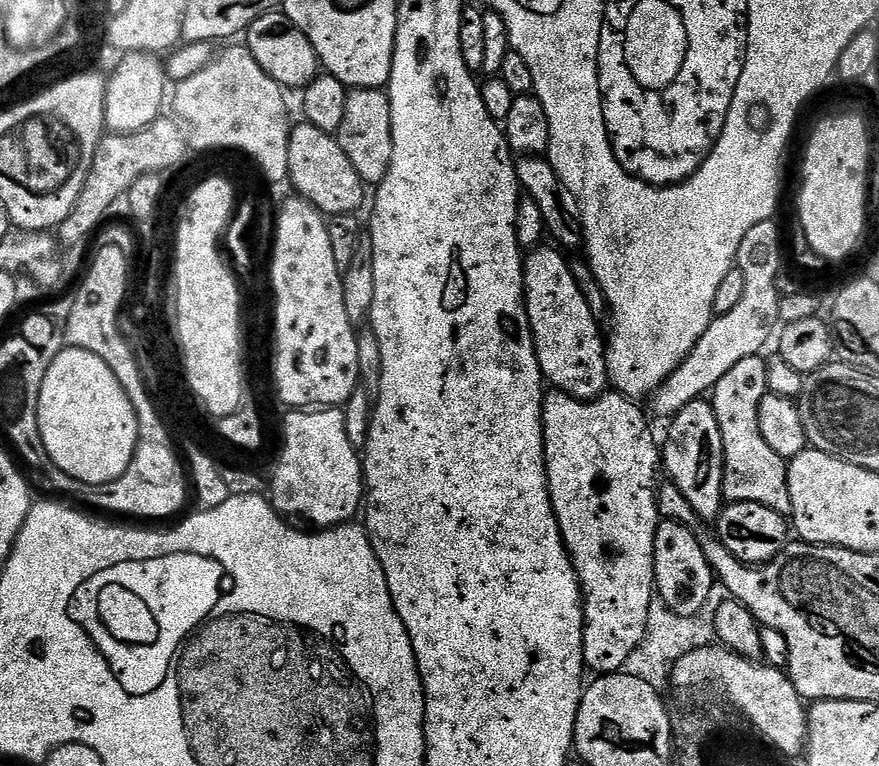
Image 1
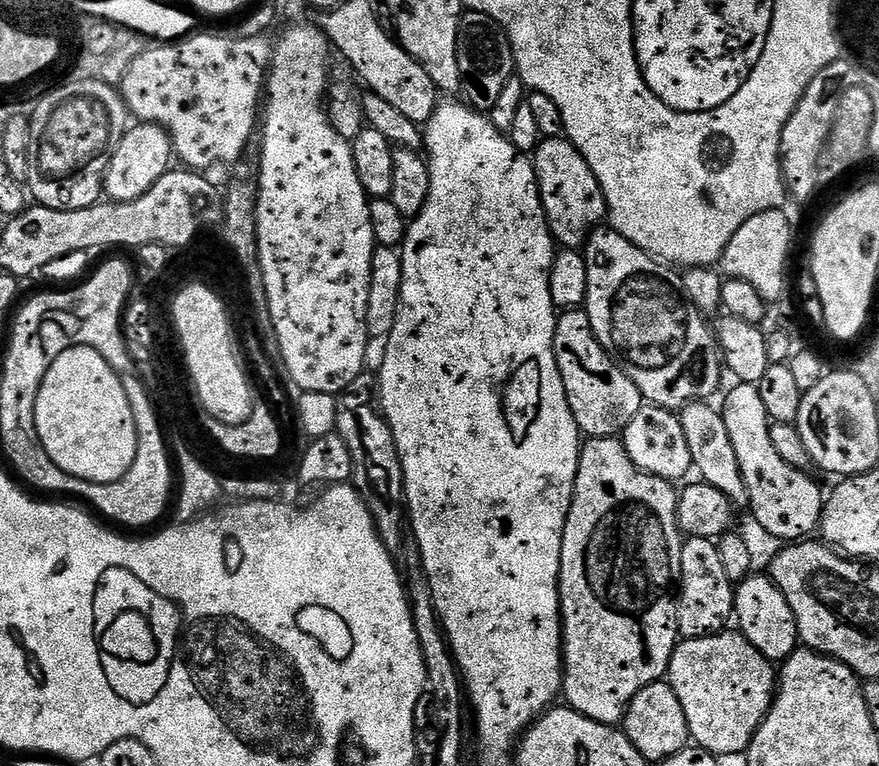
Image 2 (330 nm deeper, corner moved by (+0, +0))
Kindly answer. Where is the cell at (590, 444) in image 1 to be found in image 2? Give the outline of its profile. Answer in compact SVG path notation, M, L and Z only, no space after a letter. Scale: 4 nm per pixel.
M601 436L587 441L580 449L578 474L572 495L572 509L566 518L562 538L562 558L560 559L560 614L562 617L562 655L564 657L564 687L562 696L567 707L599 724L619 725L628 713L628 704L646 686L663 681L668 675L668 663L678 643L676 626L677 597L674 585L680 570L680 545L682 533L676 523L676 498L678 492L673 481L663 480L643 472L626 454L623 443L611 436Z

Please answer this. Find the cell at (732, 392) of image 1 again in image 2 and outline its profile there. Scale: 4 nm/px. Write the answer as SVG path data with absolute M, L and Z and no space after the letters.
M737 383L736 388L728 392L724 400L722 415L726 422L726 434L730 434L730 446L734 446L734 454L742 472L744 486L748 491L747 503L752 504L752 512L756 520L772 536L784 540L780 542L800 542L817 531L820 526L820 513L824 510L825 497L820 496L820 488L807 475L807 471L790 466L774 450L774 442L770 442L770 421L766 414L766 406L762 403L762 396L758 394L756 385Z

